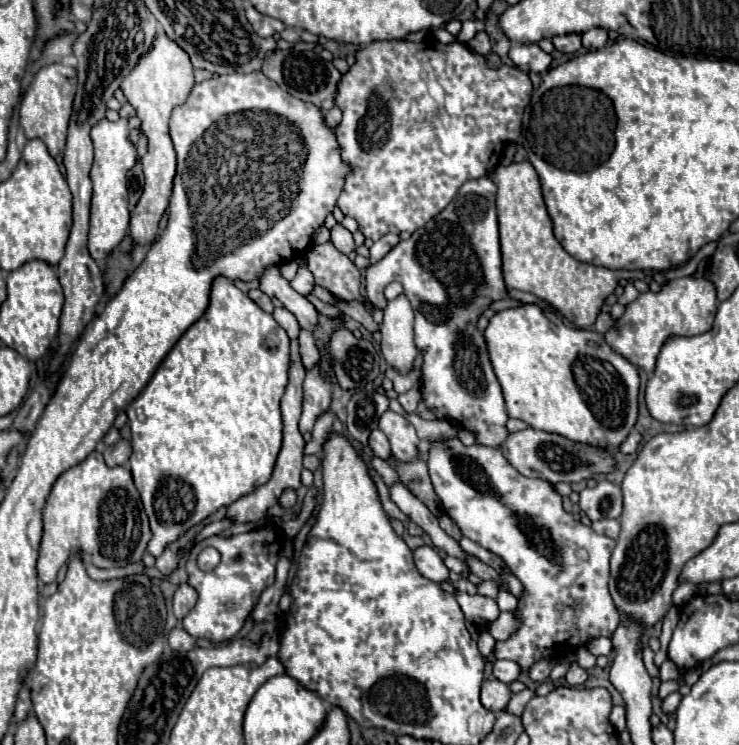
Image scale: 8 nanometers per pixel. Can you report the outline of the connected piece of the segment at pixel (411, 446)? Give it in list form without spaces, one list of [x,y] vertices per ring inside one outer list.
[[[392,410],[382,414],[378,428],[388,436],[390,446],[392,446],[392,456],[398,462],[412,462],[418,458],[418,436],[414,426],[402,416]]]

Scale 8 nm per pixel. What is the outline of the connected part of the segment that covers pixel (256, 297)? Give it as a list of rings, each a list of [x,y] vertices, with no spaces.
[[[250,290],[248,292],[248,296],[264,310],[264,312],[272,312],[274,310],[274,306],[272,306],[272,300],[262,292],[262,290]]]

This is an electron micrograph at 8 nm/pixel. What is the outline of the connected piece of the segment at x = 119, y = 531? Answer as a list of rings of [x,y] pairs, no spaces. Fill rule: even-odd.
[[[92,452],[86,460],[58,476],[42,510],[42,526],[38,576],[44,584],[56,580],[58,570],[72,554],[80,554],[86,562],[100,568],[140,562],[152,536],[130,470],[106,466],[100,452]]]

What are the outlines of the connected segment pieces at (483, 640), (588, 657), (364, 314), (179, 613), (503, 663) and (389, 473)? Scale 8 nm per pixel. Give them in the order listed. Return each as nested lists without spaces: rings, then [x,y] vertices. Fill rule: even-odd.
[[[482,632],[480,634],[480,640],[478,640],[478,648],[480,648],[480,654],[486,658],[492,650],[494,650],[494,644],[496,644],[496,640],[490,636],[490,632]]]
[[[586,646],[578,648],[578,650],[576,650],[576,654],[578,654],[578,664],[580,664],[582,668],[586,668],[586,670],[588,670],[588,668],[594,668],[594,666],[596,666],[596,656],[594,656],[594,654],[590,654]]]
[[[338,301],[338,307],[348,316],[362,324],[367,330],[374,333],[379,330],[379,325],[374,321],[370,313],[367,312],[363,304]]]
[[[182,584],[174,594],[174,614],[178,620],[182,620],[196,604],[198,592],[190,584]]]
[[[496,660],[494,662],[494,678],[498,678],[504,684],[518,680],[520,674],[522,674],[522,668],[514,660]]]
[[[370,454],[370,458],[372,458],[372,468],[382,476],[382,480],[386,482],[386,486],[392,486],[392,484],[398,480],[396,470],[394,470],[386,460],[380,460],[380,458],[376,458],[374,454]]]

